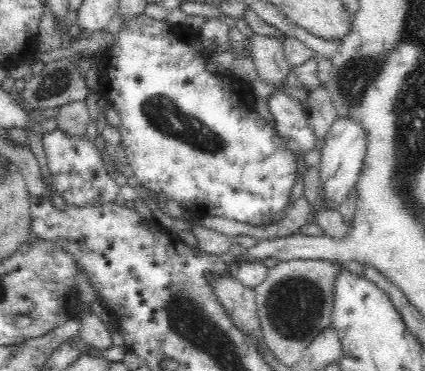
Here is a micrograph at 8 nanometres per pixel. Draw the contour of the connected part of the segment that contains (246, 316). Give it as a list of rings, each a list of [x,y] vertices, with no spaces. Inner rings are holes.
[[[217,274],[208,277],[207,281],[235,326],[246,333],[260,337],[260,343],[262,343],[262,328],[258,321],[255,294],[252,289],[246,288],[232,275]]]

